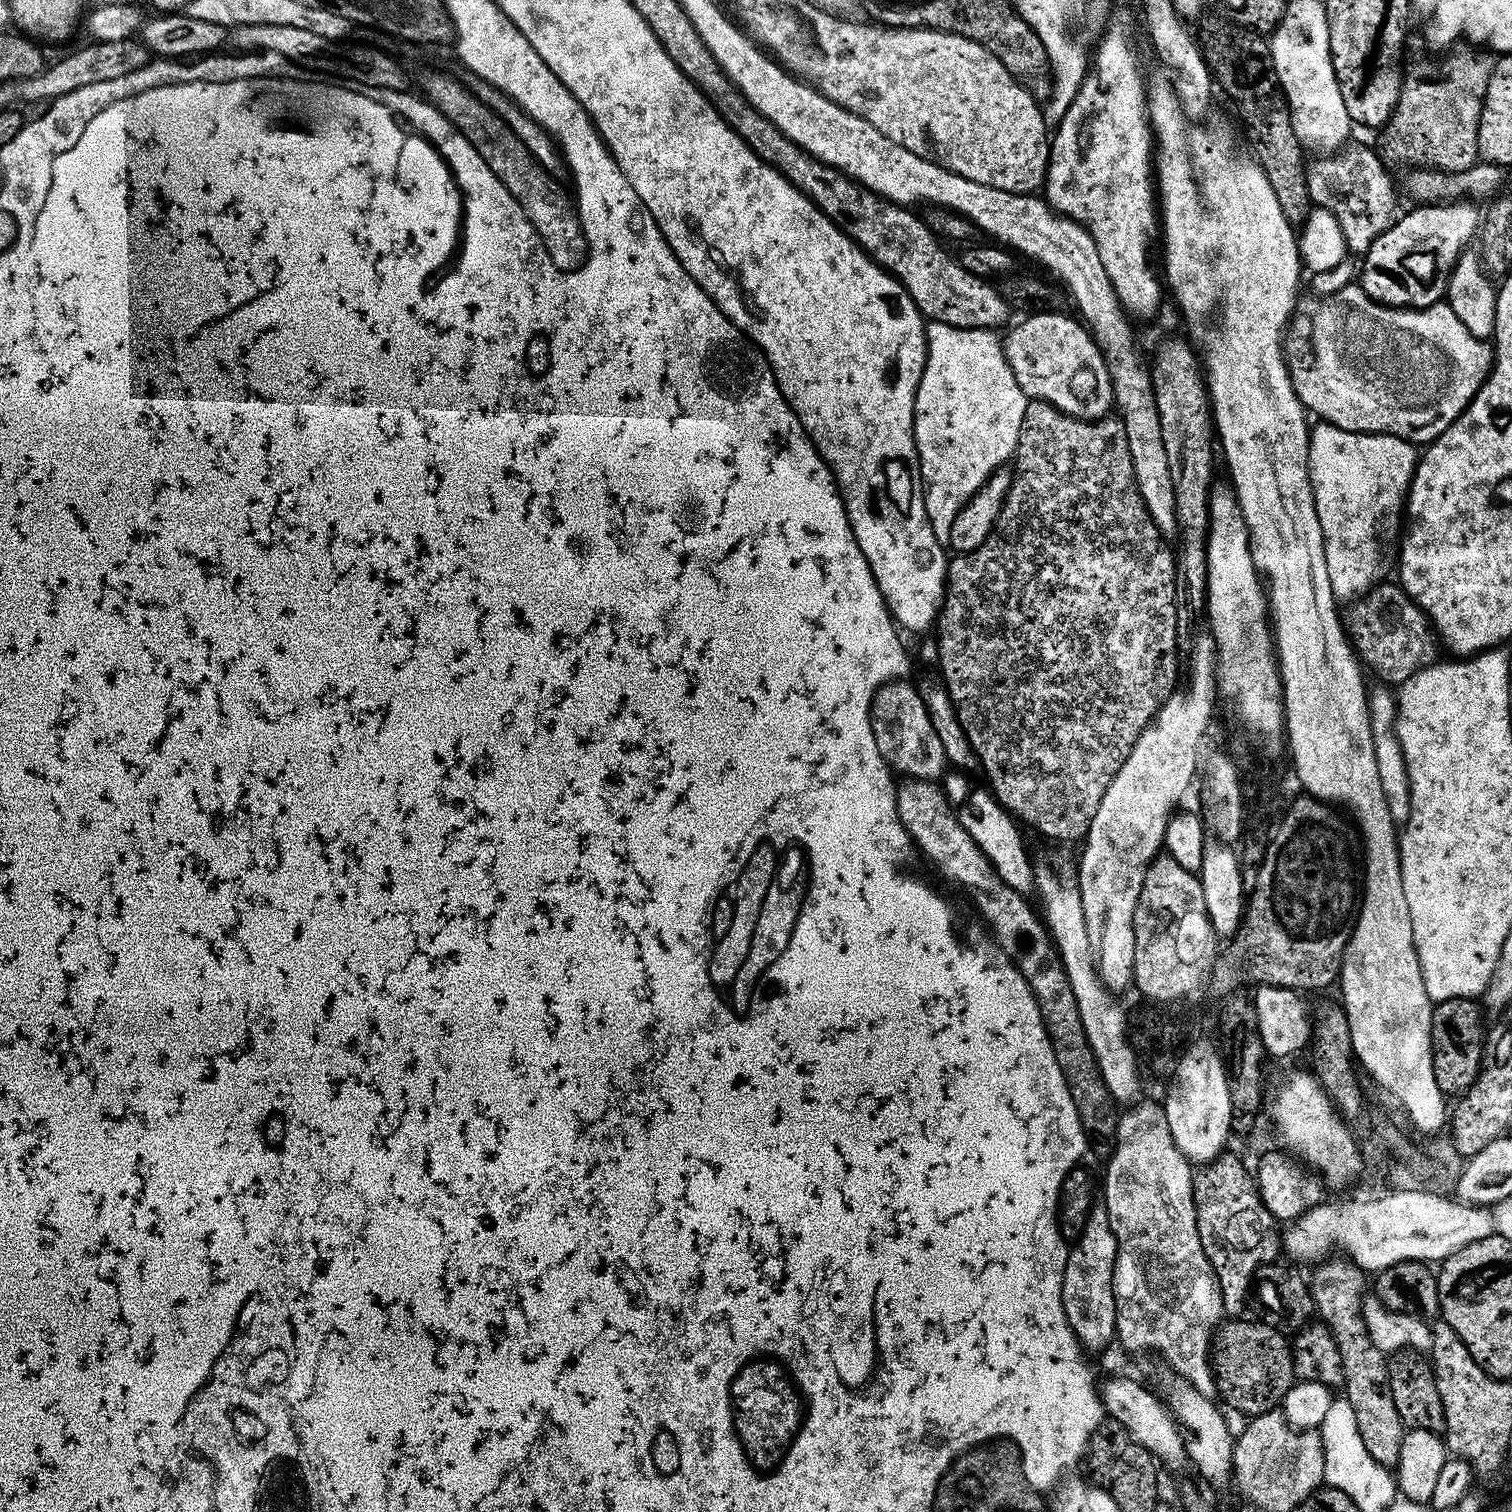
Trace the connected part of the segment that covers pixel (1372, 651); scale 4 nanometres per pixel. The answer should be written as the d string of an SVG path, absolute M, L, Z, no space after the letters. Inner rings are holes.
M1399 583L1376 586L1377 584L1364 596L1369 595L1365 598L1364 605L1358 604L1359 602L1352 604L1352 613L1346 616L1347 621L1348 618L1350 620L1346 631L1363 667L1369 673L1372 671L1378 679L1399 686L1418 670L1431 668L1437 663L1438 637L1423 610L1407 596Z

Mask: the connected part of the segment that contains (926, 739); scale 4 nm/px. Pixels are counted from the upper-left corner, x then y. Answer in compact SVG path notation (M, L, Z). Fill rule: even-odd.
M893 682L881 684L880 689L872 695L872 733L874 742L878 742L878 754L892 769L893 773L902 775L904 778L911 778L916 782L936 782L946 767L942 743L938 740L934 726L931 725L930 714L920 697L919 687L915 683Z

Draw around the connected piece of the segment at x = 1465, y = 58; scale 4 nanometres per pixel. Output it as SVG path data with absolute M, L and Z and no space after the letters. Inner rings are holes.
M1452 52L1437 64L1420 60L1403 69L1396 108L1382 129L1388 136L1392 154L1402 158L1402 166L1420 169L1420 162L1411 160L1426 162L1426 140L1430 140L1430 156L1436 160L1432 168L1435 172L1466 171L1478 163L1481 101L1468 97L1468 84L1464 80L1487 82L1491 73L1490 60L1472 52ZM1408 112L1412 112L1412 116L1408 116Z

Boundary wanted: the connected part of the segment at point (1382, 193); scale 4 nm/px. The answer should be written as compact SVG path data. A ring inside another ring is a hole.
M1355 140L1342 146L1335 156L1324 158L1307 167L1307 192L1311 203L1318 208L1333 209L1332 193L1345 196L1342 208L1335 209L1334 215L1345 238L1346 247L1358 256L1365 255L1373 242L1388 231L1396 220L1396 194L1387 167L1379 153ZM1330 158L1330 159L1328 159ZM1386 169L1386 170L1385 170Z

